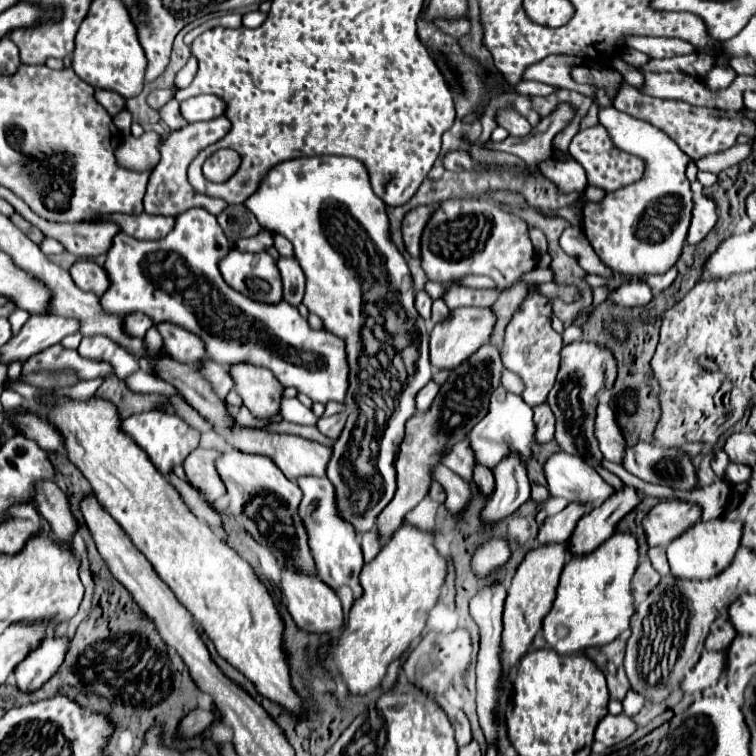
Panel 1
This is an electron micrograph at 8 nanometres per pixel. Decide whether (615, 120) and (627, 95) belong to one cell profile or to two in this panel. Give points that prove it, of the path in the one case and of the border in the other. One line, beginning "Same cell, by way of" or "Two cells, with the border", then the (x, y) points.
Two cells, with the border (613, 105), (616, 109), (628, 113), (628, 115), (636, 117), (636, 119), (647, 121), (654, 125), (654, 127), (661, 129), (687, 155)

